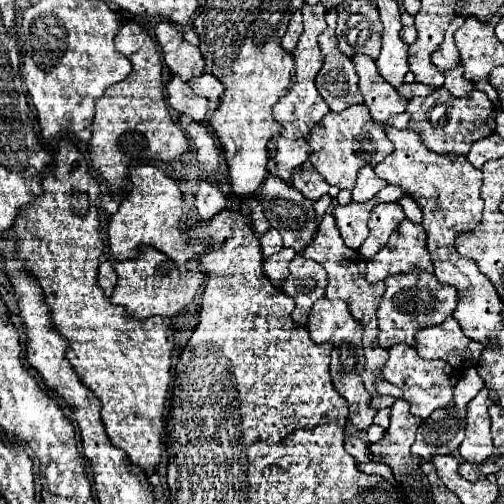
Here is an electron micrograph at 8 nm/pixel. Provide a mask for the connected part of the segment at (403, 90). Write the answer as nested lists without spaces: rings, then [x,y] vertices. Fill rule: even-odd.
[[[414,81],[414,83],[402,83],[402,85],[400,85],[396,91],[398,91],[402,97],[406,97],[406,99],[412,99],[412,97],[418,97],[418,95],[428,95],[428,93],[432,93],[434,89]]]

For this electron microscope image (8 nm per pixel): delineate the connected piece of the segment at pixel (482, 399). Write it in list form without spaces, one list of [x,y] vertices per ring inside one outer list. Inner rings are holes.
[[[476,395],[466,409],[466,435],[458,447],[460,457],[470,463],[482,463],[492,453],[488,395]]]

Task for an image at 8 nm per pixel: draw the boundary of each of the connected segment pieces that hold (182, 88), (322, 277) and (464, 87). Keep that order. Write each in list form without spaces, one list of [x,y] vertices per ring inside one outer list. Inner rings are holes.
[[[172,75],[168,85],[166,85],[166,91],[168,91],[168,103],[174,111],[182,113],[182,115],[188,115],[192,117],[194,121],[204,121],[206,115],[208,115],[208,99],[206,97],[198,97],[190,83],[182,81],[178,75]]]
[[[296,255],[290,265],[290,275],[286,277],[282,289],[286,295],[294,297],[296,307],[292,311],[292,319],[298,325],[306,325],[306,317],[310,307],[326,293],[326,271],[318,261]]]
[[[460,65],[456,69],[450,69],[450,71],[444,71],[444,89],[448,89],[454,97],[464,97],[468,95],[472,89],[474,89],[474,83],[464,79],[464,69],[460,69]]]

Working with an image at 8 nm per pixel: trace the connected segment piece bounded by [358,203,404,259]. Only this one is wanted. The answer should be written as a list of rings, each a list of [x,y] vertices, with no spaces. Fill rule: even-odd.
[[[380,203],[370,213],[370,235],[360,245],[360,255],[372,259],[388,241],[392,231],[404,221],[404,211],[400,203]]]

